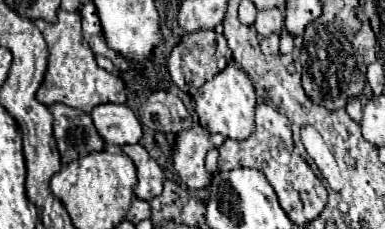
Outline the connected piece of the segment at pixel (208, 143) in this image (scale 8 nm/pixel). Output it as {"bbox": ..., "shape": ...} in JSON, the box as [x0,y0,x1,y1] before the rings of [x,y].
{"bbox":[173,125,223,189],"shape":[[[195,125],[189,131],[181,131],[177,135],[173,165],[183,183],[189,189],[203,189],[209,185],[209,173],[205,169],[205,155],[209,149],[219,149],[223,145],[223,135],[207,133],[201,125]]]}

